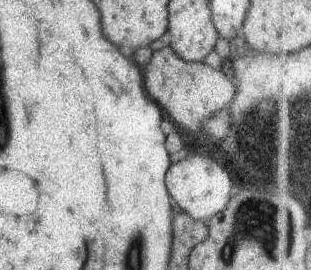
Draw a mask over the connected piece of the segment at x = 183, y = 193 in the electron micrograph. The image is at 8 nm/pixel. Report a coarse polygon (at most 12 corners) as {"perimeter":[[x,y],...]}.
{"perimeter":[[187,154],[164,175],[192,220],[225,209],[233,182],[213,158]]}

